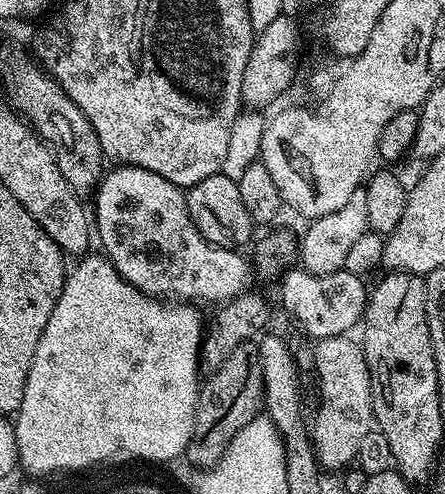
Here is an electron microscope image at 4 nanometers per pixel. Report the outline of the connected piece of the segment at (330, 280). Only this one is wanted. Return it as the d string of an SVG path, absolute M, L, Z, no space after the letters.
M294 266L281 277L282 282L282 308L302 327L302 332L306 336L311 336L311 341L317 342L324 338L333 336L345 336L353 333L361 325L362 318L366 314L366 302L368 299L368 284L363 277L352 274L348 271L333 272L317 276L306 271L301 266Z

